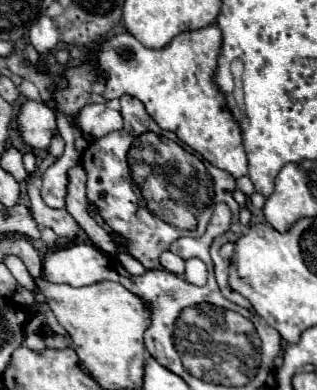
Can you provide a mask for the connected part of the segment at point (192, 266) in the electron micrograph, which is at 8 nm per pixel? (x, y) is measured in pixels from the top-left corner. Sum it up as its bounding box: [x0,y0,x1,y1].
[185,258,208,286]

